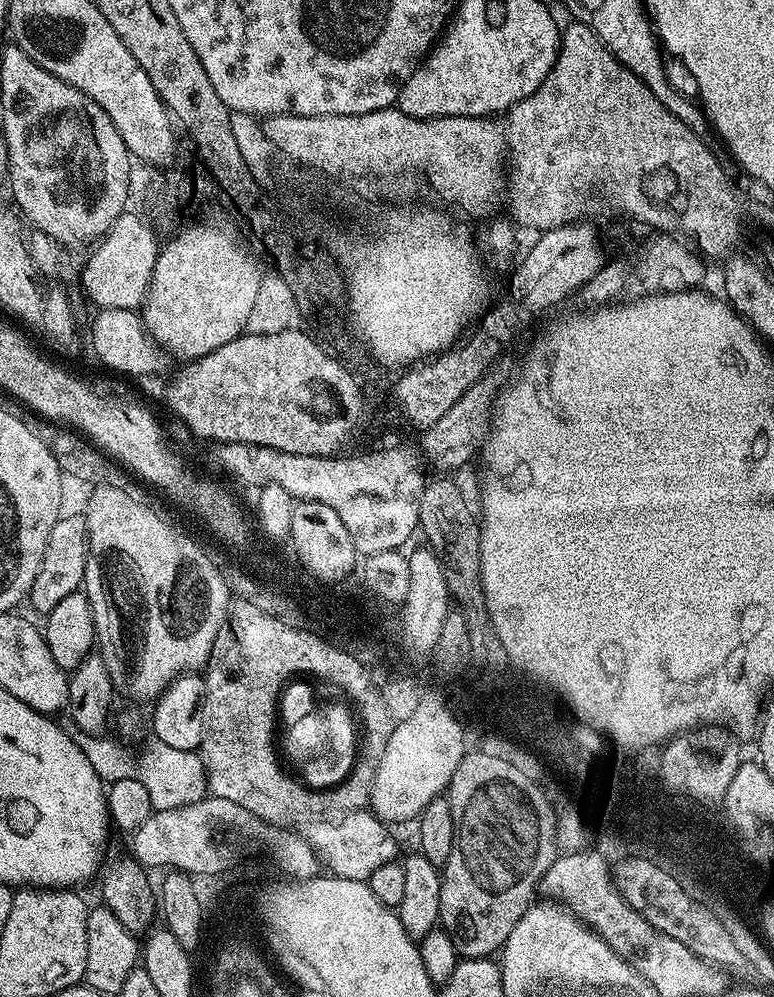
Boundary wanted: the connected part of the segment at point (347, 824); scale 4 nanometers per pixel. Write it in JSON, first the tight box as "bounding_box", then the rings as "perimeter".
{"bounding_box":[306,810,397,881],"perimeter":[[[352,810],[347,813],[344,824],[316,824],[306,832],[313,850],[319,856],[319,863],[331,875],[347,880],[367,881],[378,866],[386,866],[397,859],[396,840],[385,821],[379,820],[368,810]]]}

